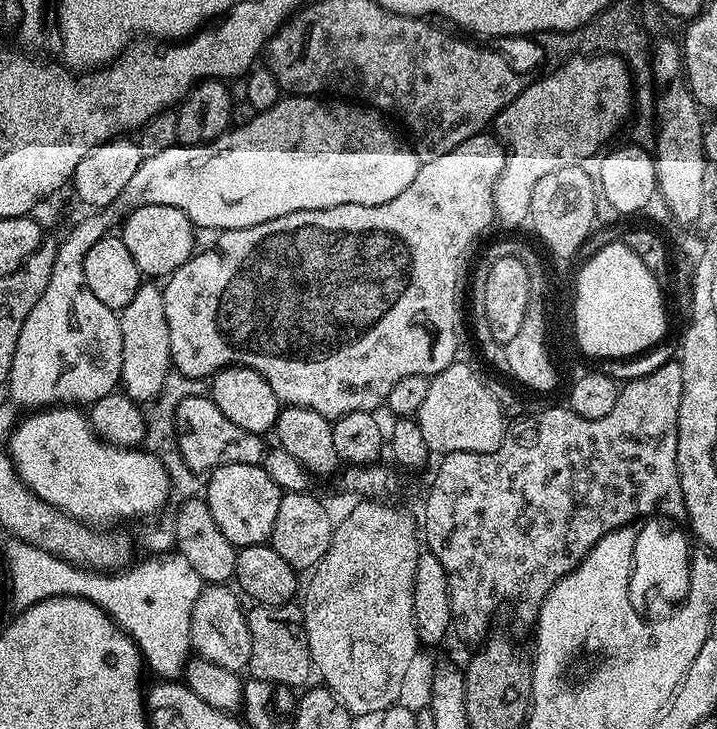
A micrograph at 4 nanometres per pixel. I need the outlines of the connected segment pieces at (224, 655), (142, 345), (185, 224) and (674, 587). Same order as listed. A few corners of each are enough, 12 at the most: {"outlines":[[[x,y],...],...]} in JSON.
{"outlines":[[[208,584],[190,634],[199,659],[243,673],[252,647],[246,608]],[[161,285],[119,309],[122,390],[151,402],[173,371]],[[138,206],[118,235],[141,277],[167,278],[198,232],[178,206]],[[667,517],[637,529],[628,597],[688,596],[687,533]]]}

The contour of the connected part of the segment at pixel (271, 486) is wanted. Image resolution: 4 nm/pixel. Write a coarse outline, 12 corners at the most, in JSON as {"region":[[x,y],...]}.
{"region":[[258,464],[212,469],[206,499],[237,549],[266,544],[280,488]]}

